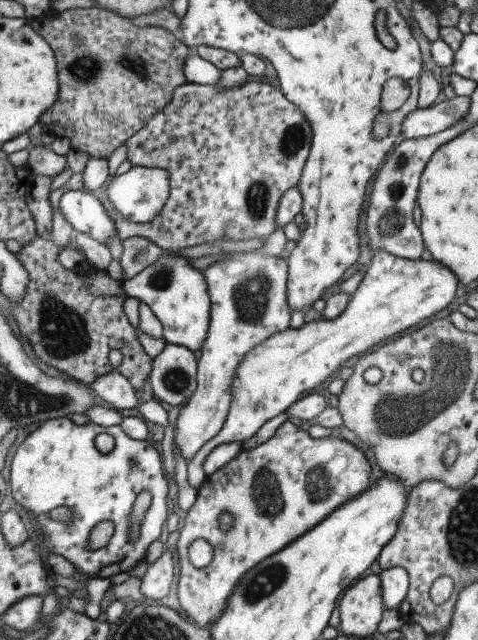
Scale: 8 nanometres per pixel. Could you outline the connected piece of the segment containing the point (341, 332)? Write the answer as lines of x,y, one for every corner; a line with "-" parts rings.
378,249
373,252
370,265
365,271
363,279
358,283
354,292
350,295
346,308
342,314
334,320
326,321
323,318
302,324
299,327
289,327
282,333
274,333
265,338
258,345
254,345
252,352
246,354
242,362
238,361
238,370
235,370
236,380
230,385
230,414
226,413
226,422
216,438
213,438
203,449
205,452
214,450
227,442
245,442
266,420
274,418
296,402
298,396
306,390
312,390
322,384
328,376
332,376
340,369
340,364
354,354
368,351
371,346
382,342
384,338
396,334
424,320
427,317
446,308
454,297
458,284
455,274
441,262
408,260
400,258
385,250

